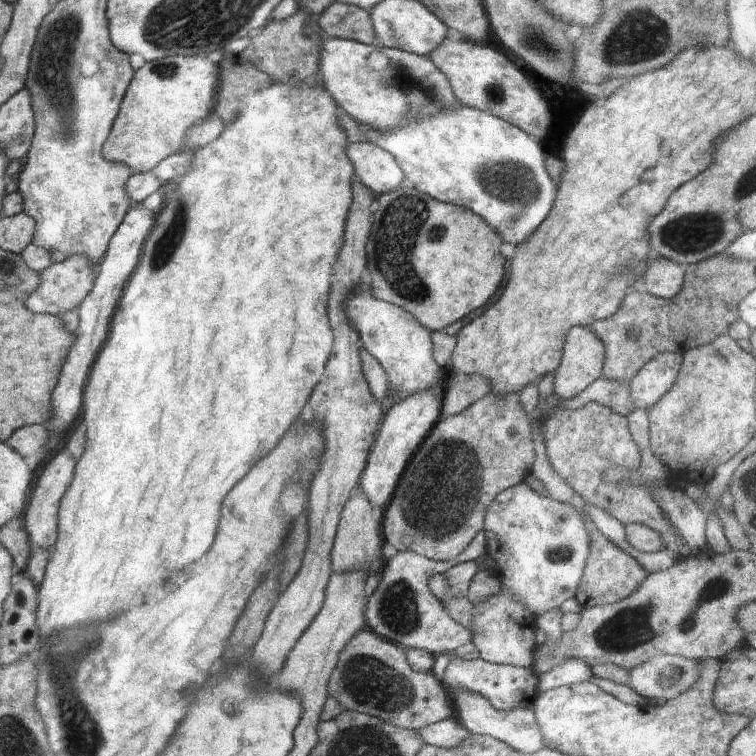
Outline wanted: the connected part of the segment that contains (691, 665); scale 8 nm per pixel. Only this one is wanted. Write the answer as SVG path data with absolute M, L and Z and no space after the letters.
M658 655L627 671L627 685L648 698L676 698L696 681L701 662L680 655Z

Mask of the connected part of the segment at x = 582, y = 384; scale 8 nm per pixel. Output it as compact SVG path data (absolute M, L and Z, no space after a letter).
M573 326L568 331L560 364L554 372L554 394L562 400L577 397L589 384L602 376L604 359L604 343L589 326Z

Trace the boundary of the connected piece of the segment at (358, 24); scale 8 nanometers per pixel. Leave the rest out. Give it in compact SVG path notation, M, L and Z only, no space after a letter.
M334 1L322 12L317 26L323 30L324 37L340 37L367 45L378 44L370 10L356 5Z

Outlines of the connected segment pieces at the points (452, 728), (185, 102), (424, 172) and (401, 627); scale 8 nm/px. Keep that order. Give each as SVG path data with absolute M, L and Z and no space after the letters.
M445 718L437 723L423 726L415 732L426 744L445 749L458 746L470 734L455 718Z
M168 55L168 58L164 58L164 60L145 62L142 68L133 72L132 80L114 119L109 138L104 144L105 158L112 162L128 165L132 172L152 172L162 160L181 149L185 144L186 131L196 124L196 120L210 114L212 102L218 94L219 80L219 64L206 62L204 56Z
M458 102L455 107L432 114L426 120L416 116L415 119L393 129L382 130L372 125L358 125L368 141L394 157L400 170L404 170L404 176L414 182L416 190L428 192L436 200L470 208L503 240L506 236L506 242L514 246L521 245L522 241L533 235L552 210L556 184L546 170L543 145L503 118Z
M398 551L380 570L380 581L367 600L365 622L368 628L403 648L427 650L435 656L471 642L471 632L448 615L442 602L428 587L430 576L444 574L452 564L462 562L461 557L435 561L412 551Z

